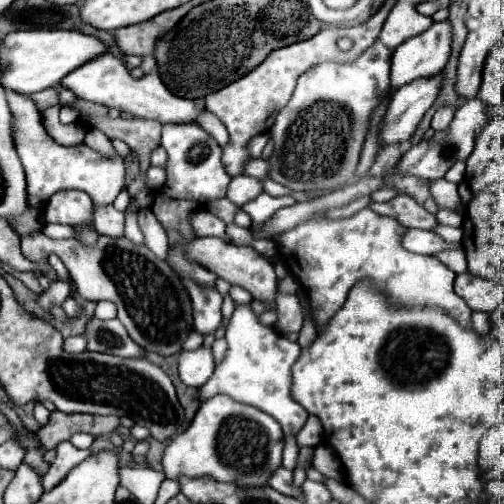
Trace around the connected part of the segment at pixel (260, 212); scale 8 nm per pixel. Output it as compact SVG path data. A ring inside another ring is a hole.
M262 192L258 198L246 202L242 206L242 210L248 212L250 218L252 218L250 230L260 230L280 208L286 208L286 206L292 206L292 204L296 204L296 200L292 196L278 196L278 198L274 198L270 194Z

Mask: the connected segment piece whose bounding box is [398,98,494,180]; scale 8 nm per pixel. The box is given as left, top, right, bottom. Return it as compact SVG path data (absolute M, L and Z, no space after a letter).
M478 98L476 100L468 100L464 106L458 108L452 124L446 130L436 132L430 140L424 140L424 142L412 146L408 150L408 154L404 154L402 160L398 162L398 170L404 172L404 174L426 178L426 180L444 178L444 174L454 166L454 162L466 160L472 154L478 130L482 130L482 126L486 126L486 122L490 122L490 118L494 118L490 108L492 106L486 106L486 102L482 102Z

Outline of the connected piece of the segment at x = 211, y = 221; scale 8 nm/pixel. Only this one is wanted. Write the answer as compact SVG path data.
M199 211L191 217L191 225L197 237L215 236L225 238L225 223L206 211Z

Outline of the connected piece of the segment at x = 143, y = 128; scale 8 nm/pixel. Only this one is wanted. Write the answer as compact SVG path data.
M78 100L74 104L82 114L88 114L92 124L100 128L108 138L118 138L124 140L140 158L140 172L138 176L130 182L128 194L136 196L146 188L146 170L150 166L150 154L154 148L160 146L160 132L162 126L154 120L138 120L138 118L116 118L110 120L106 114L108 110L102 106L96 106L86 100Z

